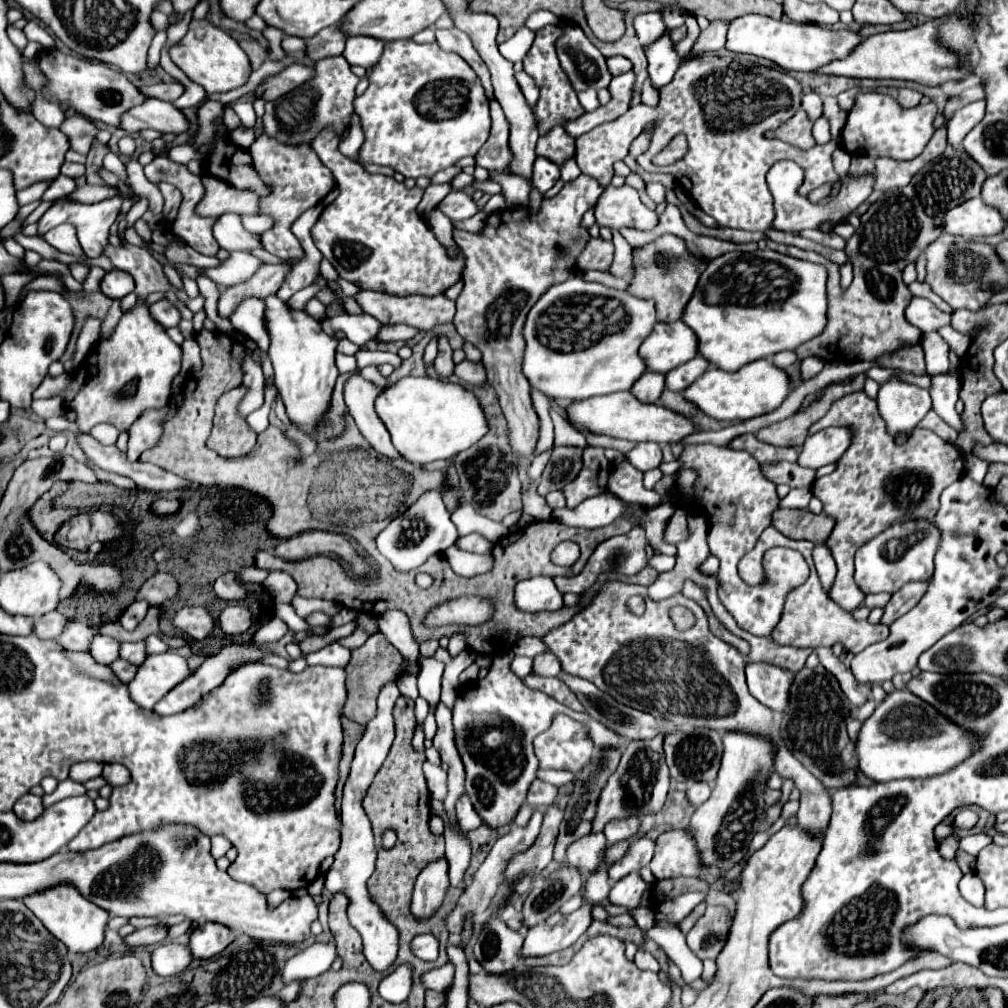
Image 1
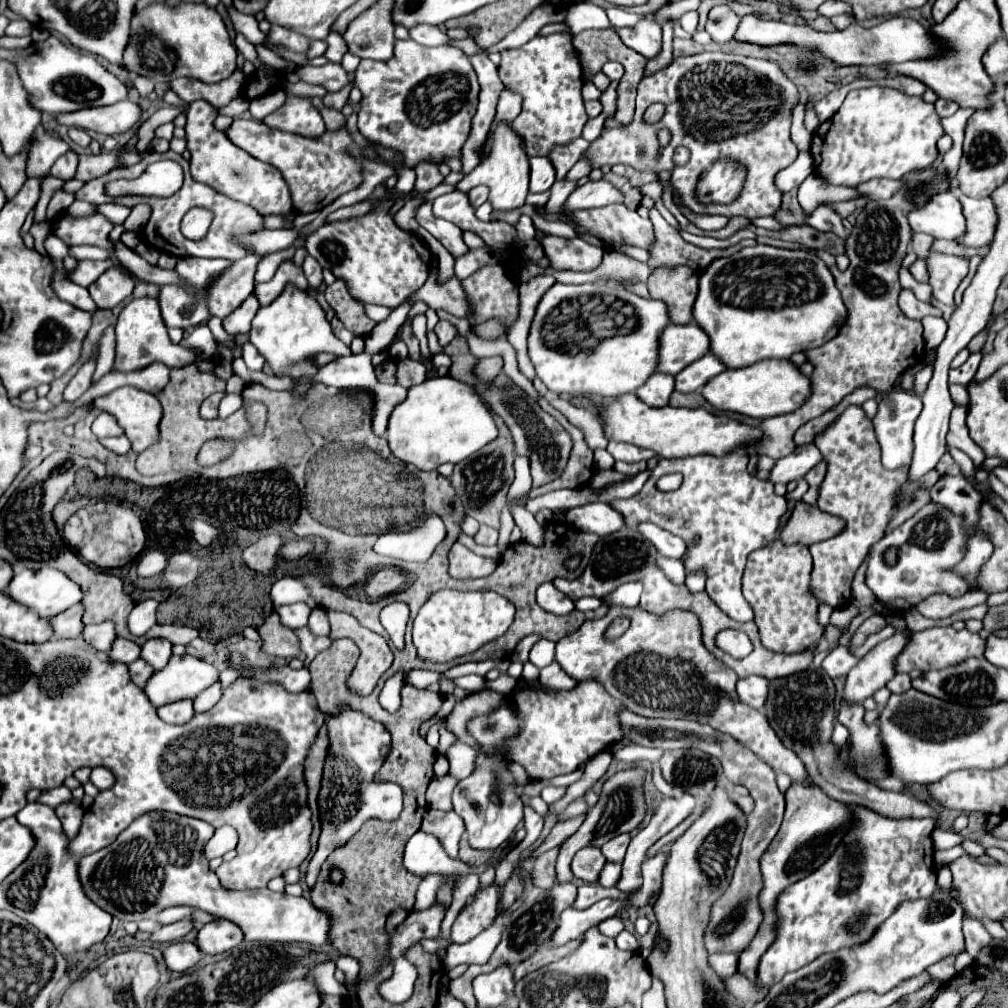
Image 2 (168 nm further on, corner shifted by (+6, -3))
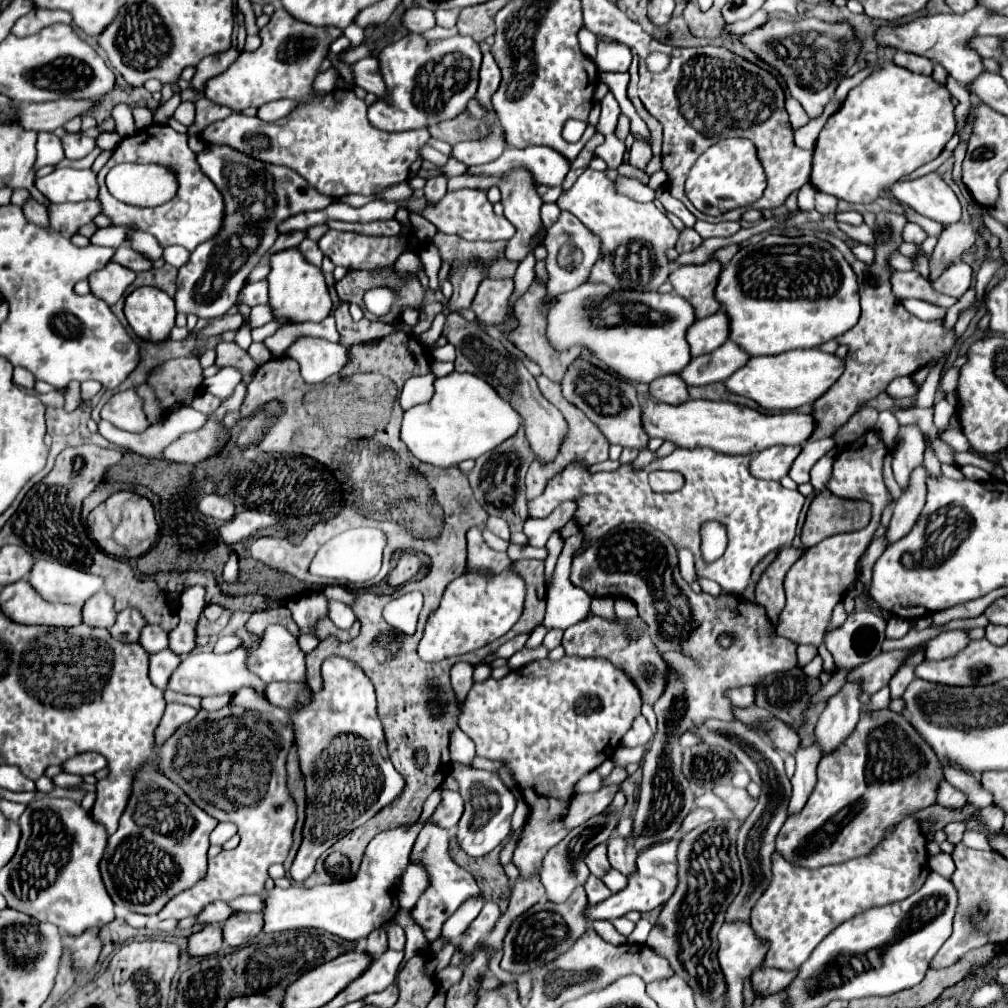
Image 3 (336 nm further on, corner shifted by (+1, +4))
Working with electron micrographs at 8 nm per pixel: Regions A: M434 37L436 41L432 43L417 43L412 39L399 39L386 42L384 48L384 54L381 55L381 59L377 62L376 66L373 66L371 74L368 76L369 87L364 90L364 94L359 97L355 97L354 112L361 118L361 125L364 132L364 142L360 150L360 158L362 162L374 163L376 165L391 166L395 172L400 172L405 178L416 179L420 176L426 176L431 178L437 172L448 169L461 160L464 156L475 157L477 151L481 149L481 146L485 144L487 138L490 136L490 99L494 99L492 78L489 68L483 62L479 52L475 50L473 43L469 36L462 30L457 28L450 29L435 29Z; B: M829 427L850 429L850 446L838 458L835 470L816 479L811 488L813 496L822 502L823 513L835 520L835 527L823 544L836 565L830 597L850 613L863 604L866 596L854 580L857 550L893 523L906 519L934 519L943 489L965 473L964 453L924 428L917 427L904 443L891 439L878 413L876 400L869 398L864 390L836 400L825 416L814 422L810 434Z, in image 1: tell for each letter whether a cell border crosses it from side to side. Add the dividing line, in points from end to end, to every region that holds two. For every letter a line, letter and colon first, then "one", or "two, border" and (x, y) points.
A: two, border (435, 42), (447, 51), (454, 51), (464, 60), (480, 80), (484, 93), (489, 99)
B: one

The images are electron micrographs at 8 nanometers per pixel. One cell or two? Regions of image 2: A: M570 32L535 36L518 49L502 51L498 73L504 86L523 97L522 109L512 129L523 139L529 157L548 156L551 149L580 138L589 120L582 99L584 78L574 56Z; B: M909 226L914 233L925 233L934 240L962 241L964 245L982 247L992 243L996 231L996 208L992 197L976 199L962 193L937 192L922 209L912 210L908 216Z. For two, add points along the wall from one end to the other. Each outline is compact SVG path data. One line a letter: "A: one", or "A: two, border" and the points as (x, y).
A: one
B: two, border (958, 195), (957, 197), (966, 221), (966, 229), (961, 240)

